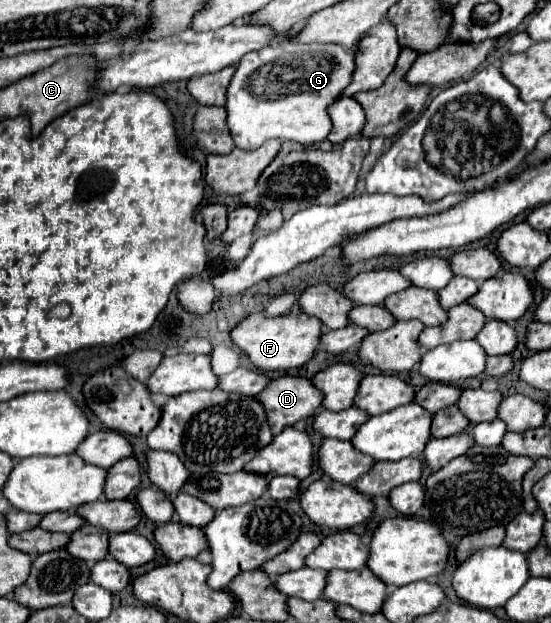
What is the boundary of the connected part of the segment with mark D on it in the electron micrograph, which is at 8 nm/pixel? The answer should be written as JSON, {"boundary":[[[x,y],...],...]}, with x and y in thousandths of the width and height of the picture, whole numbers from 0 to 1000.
{"boundary":[[[512,604],[494,610],[465,642],[479,652],[494,697],[508,697],[519,684],[559,674],[581,658],[584,636],[566,623],[566,613],[537,604]]]}

